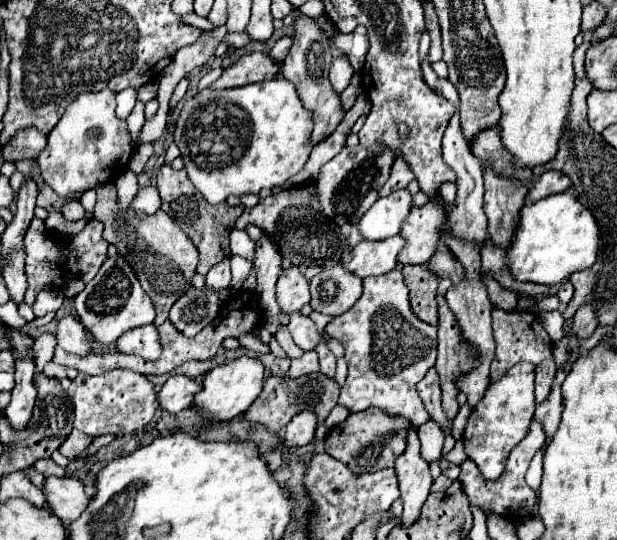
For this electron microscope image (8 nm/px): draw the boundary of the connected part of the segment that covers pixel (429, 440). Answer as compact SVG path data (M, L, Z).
M428 419L424 425L418 427L418 437L422 441L422 457L426 461L436 461L442 455L444 445L444 433L438 429L438 423L434 419Z

